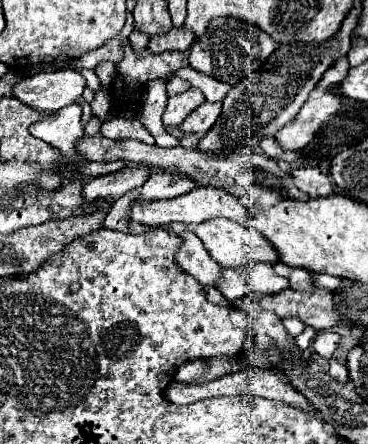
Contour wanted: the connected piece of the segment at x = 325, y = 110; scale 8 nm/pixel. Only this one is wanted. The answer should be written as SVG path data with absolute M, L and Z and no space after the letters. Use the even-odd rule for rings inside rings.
M321 91L311 95L299 111L299 119L295 117L289 125L285 125L275 139L285 149L303 149L317 131L343 109L343 97L335 91Z

